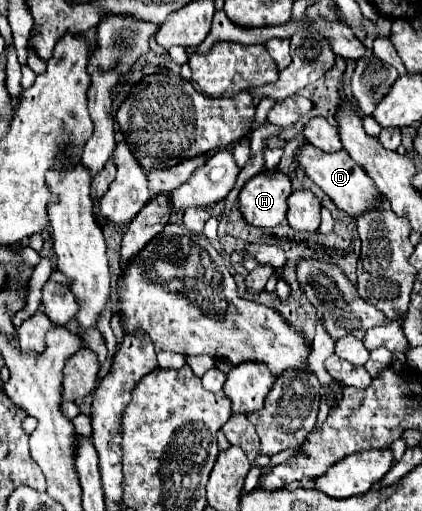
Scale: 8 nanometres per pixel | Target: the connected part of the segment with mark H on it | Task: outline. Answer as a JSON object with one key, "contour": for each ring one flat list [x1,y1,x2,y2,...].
{"contour":[[267,170,251,180,239,192,239,210,247,224,267,228,277,226,287,214,287,196,291,194,289,178,279,170]]}

